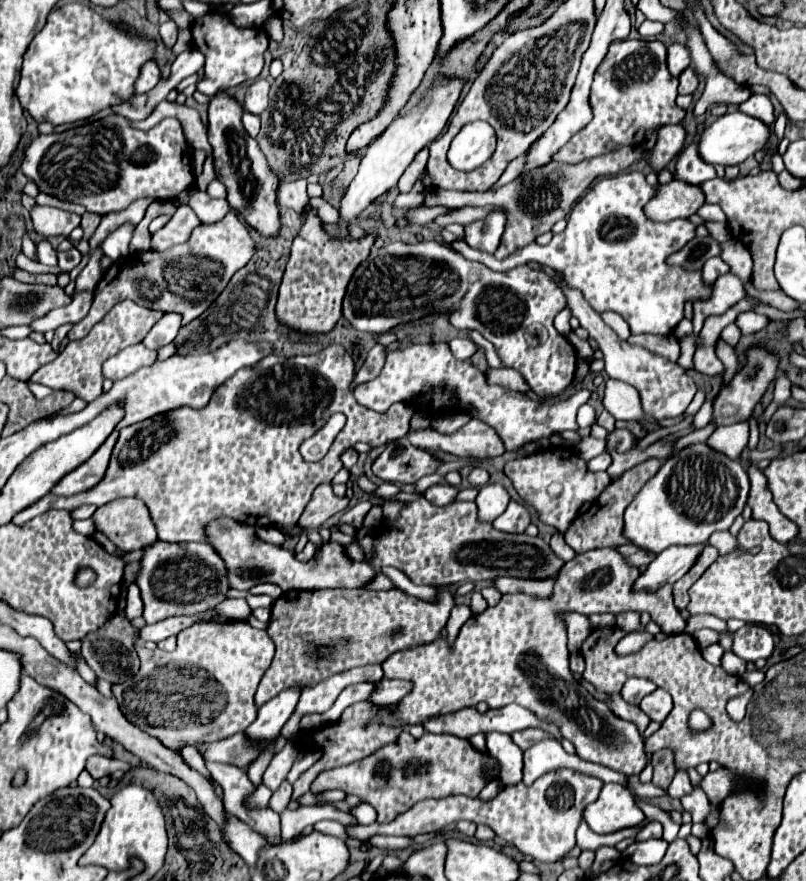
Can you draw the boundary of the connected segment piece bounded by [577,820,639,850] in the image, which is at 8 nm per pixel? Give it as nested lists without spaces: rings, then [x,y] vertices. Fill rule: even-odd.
[[[581,820],[579,828],[577,828],[577,846],[581,850],[597,850],[601,846],[615,846],[617,842],[621,842],[623,838],[631,838],[639,832],[639,828],[629,828],[629,830],[619,830],[615,834],[607,834],[607,836],[597,836],[589,830],[589,826]]]

